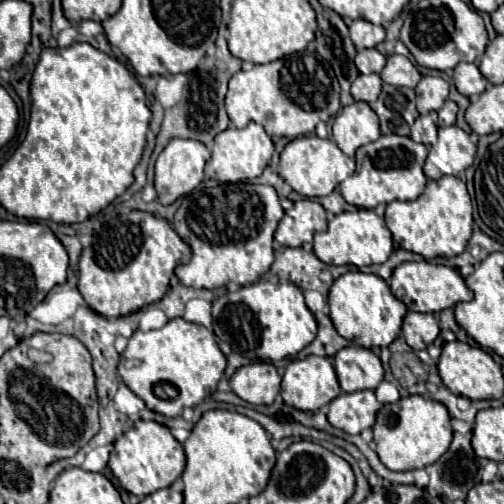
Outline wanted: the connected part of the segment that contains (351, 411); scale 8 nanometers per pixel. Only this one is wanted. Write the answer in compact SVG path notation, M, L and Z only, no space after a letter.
M370 389L356 393L342 393L330 403L328 421L350 435L356 435L376 423L376 413L380 409L382 403Z

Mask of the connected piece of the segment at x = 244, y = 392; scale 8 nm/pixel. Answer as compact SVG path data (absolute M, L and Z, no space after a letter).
M250 363L232 375L230 387L252 405L272 405L280 391L280 375L272 363Z

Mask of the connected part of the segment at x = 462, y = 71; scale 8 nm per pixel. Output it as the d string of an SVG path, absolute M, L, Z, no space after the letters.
M458 63L454 67L454 83L458 93L466 97L476 97L486 89L488 79L480 73L476 63Z

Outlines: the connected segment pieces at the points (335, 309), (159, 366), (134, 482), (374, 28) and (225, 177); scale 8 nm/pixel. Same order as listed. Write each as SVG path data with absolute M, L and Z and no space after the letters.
M348 271L334 281L328 295L328 307L336 331L350 343L366 349L388 347L400 335L402 319L408 313L408 307L392 295L388 283L382 277L360 271Z
M172 319L154 331L134 331L118 365L126 387L136 393L148 409L166 417L178 417L182 411L201 411L200 404L216 391L224 369L226 357L218 349L214 333L184 319Z
M136 421L130 431L114 441L114 451L110 453L110 469L118 479L120 487L136 497L146 497L162 487L170 487L186 467L184 447L172 437L170 429L158 425L156 421Z
M356 19L350 25L350 39L354 41L356 49L370 49L376 47L378 43L382 43L386 37L384 27L380 25L372 25L370 21L364 19Z
M250 123L244 129L228 127L226 131L216 135L212 157L206 163L208 165L206 175L210 175L212 179L216 179L220 183L238 183L238 181L246 181L246 179L256 179L268 167L268 163L272 159L272 153L274 153L274 143L266 135L262 125Z

